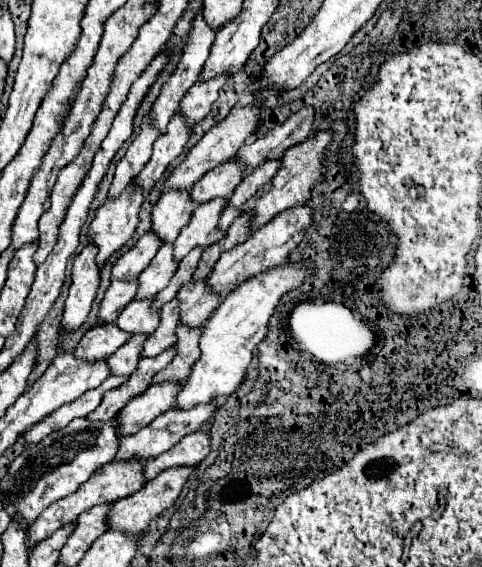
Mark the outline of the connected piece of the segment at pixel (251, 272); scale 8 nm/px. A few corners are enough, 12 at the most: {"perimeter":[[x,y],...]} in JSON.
{"perimeter":[[309,206],[277,214],[221,254],[207,276],[227,296],[283,266],[309,228]]}

